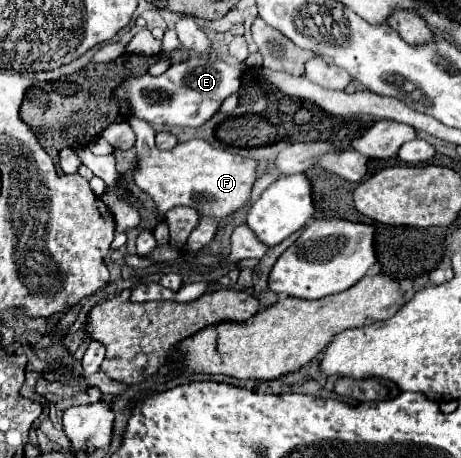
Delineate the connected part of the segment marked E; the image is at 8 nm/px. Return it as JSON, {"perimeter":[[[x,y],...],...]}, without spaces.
{"perimeter":[[[192,57],[184,63],[172,65],[162,75],[130,75],[116,87],[116,97],[124,99],[134,117],[150,125],[176,125],[176,127],[202,127],[214,117],[222,101],[238,91],[242,85],[242,67],[228,65],[210,57]]]}

